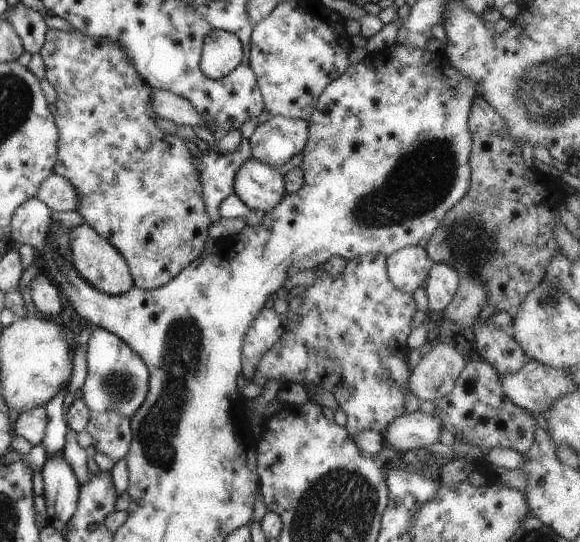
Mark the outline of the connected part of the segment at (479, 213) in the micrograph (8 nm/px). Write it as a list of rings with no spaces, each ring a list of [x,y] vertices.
[[[479,94],[472,100],[468,128],[473,138],[469,157],[471,182],[468,194],[452,210],[446,212],[440,228],[432,234],[425,250],[434,263],[454,266],[463,277],[478,278],[488,290],[486,305],[494,306],[497,312],[507,312],[514,317],[530,290],[542,283],[550,258],[554,258],[554,254],[558,252],[554,224],[560,220],[558,209],[559,205],[564,204],[564,184],[555,184],[555,178],[526,164],[521,156],[521,146],[508,134],[504,118]]]

